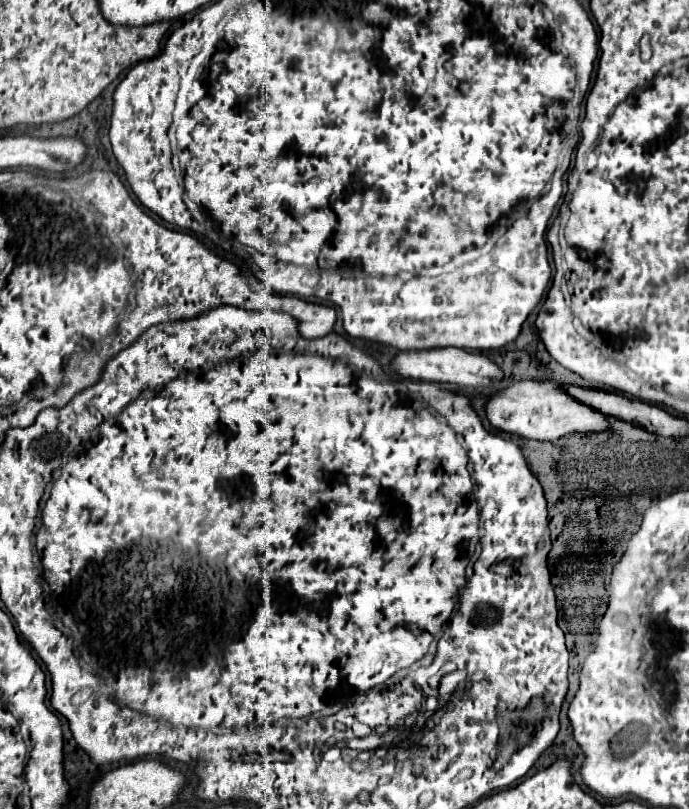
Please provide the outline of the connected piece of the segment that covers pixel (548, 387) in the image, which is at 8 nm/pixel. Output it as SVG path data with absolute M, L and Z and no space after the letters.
M519 380L497 390L489 396L485 412L493 428L531 440L555 440L569 432L599 432L607 428L607 416L573 400L559 386L537 380Z

